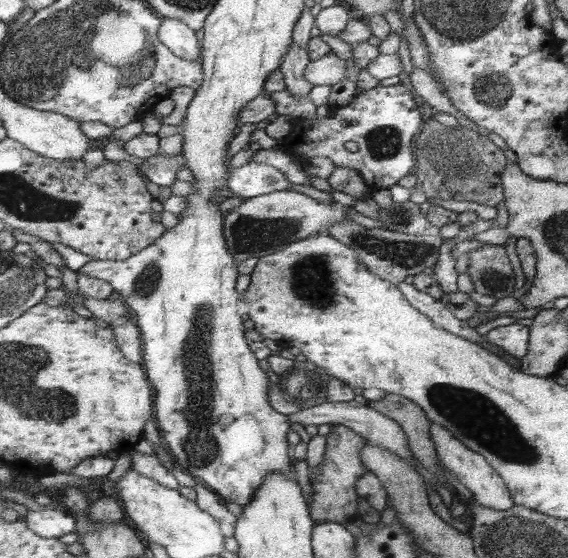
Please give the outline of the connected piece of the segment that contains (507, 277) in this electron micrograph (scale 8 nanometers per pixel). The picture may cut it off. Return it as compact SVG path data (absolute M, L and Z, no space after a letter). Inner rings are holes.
M484 245L479 249L467 253L469 265L467 266L467 275L471 278L474 290L482 295L496 298L506 298L512 296L514 286L516 286L516 272L514 266L508 258L505 245Z

